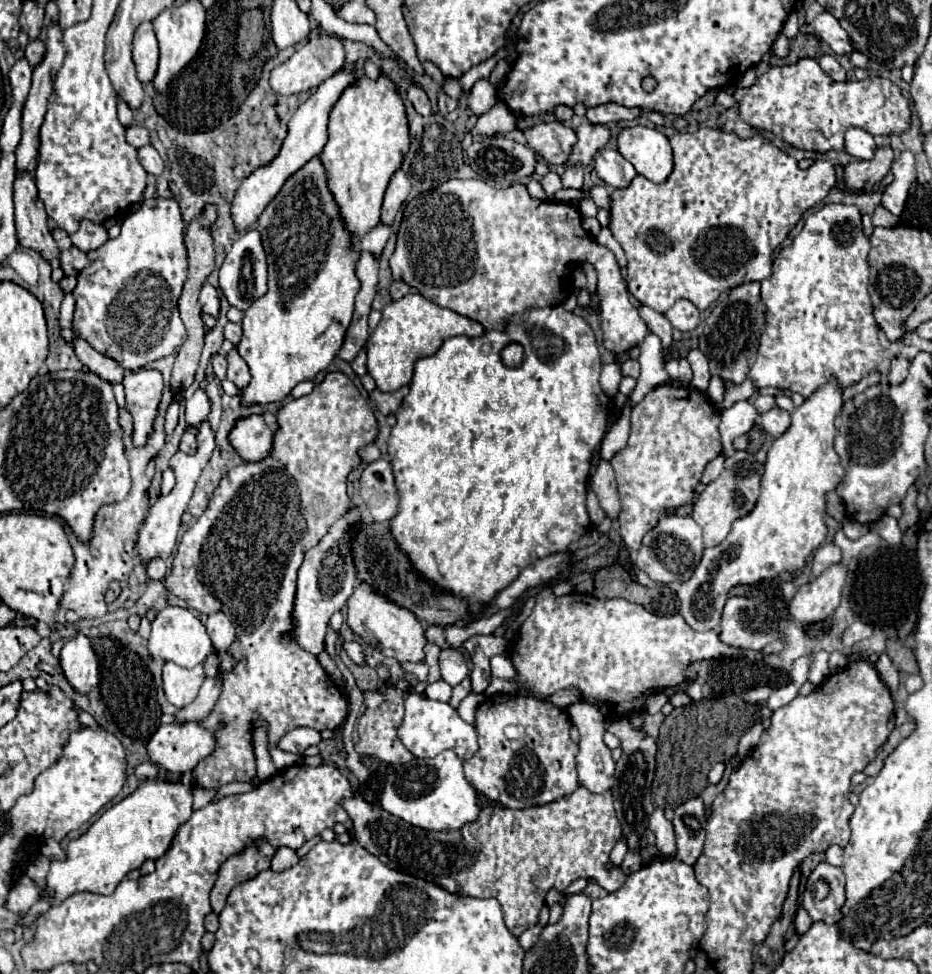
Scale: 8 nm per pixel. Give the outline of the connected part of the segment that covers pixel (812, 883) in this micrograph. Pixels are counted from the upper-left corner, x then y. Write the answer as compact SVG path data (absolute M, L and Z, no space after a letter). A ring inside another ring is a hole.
M819 862L805 884L801 906L809 912L813 922L835 924L841 920L843 902L845 902L843 870L827 862Z

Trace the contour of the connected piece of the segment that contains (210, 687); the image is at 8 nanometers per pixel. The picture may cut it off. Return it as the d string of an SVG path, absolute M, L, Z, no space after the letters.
M207 678L197 694L197 698L187 704L187 708L181 708L175 712L175 722L185 724L185 722L201 722L215 706L217 698L221 694L221 678Z

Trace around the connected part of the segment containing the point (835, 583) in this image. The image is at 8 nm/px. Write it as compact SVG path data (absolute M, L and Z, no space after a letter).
M835 564L827 568L815 582L801 586L789 604L793 620L801 624L815 624L833 614L839 606L845 578L847 568L843 564Z

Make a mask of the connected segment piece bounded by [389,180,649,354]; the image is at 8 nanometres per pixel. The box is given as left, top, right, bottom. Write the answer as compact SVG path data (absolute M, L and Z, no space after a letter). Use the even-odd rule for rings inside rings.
M447 180L439 188L419 194L407 202L403 210L397 248L389 262L393 280L407 282L431 302L479 322L485 330L505 330L507 316L513 316L515 312L525 312L535 306L543 308L563 304L569 296L571 268L591 264L597 272L603 346L613 354L621 354L639 346L649 334L647 324L641 320L637 308L629 302L629 292L613 252L601 246L583 228L583 216L577 206L571 202L535 200L529 196L525 184L497 190L483 180Z

